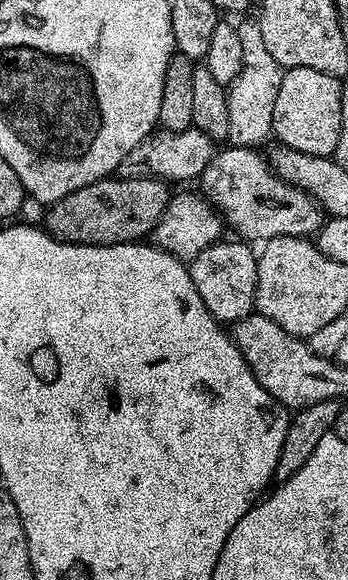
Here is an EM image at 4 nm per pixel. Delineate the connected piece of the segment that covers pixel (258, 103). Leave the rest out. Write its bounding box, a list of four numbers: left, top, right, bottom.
[226,21,284,147]

